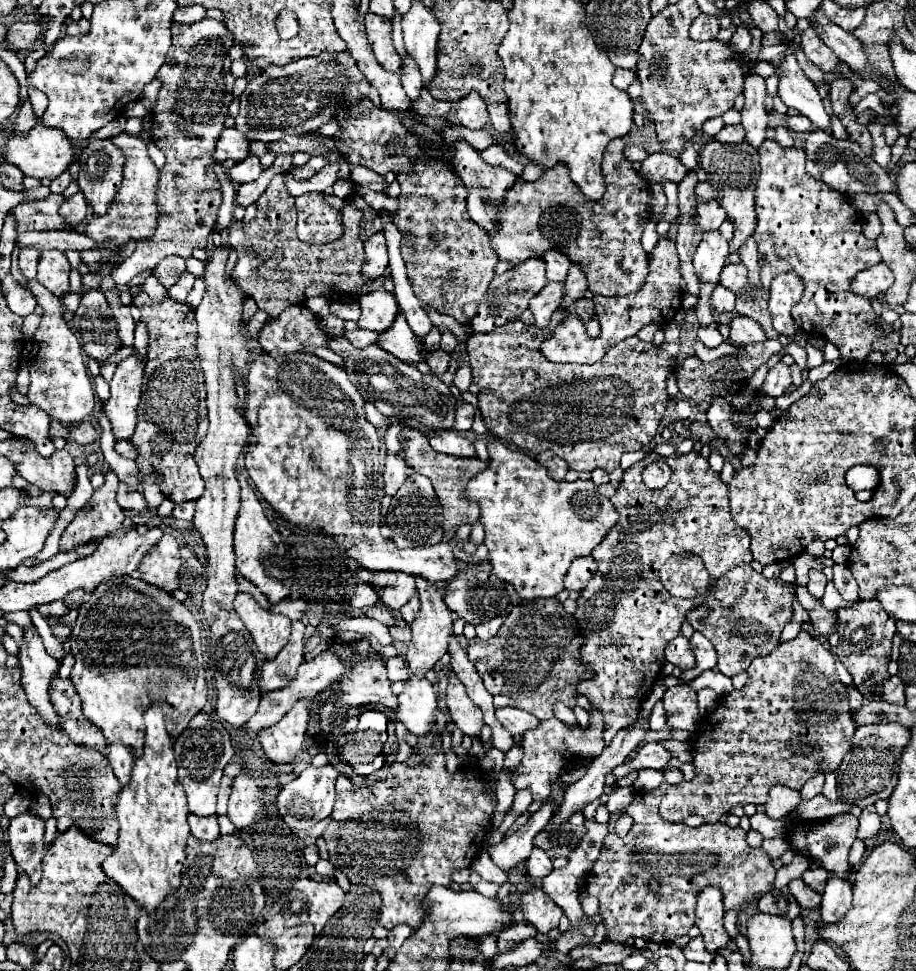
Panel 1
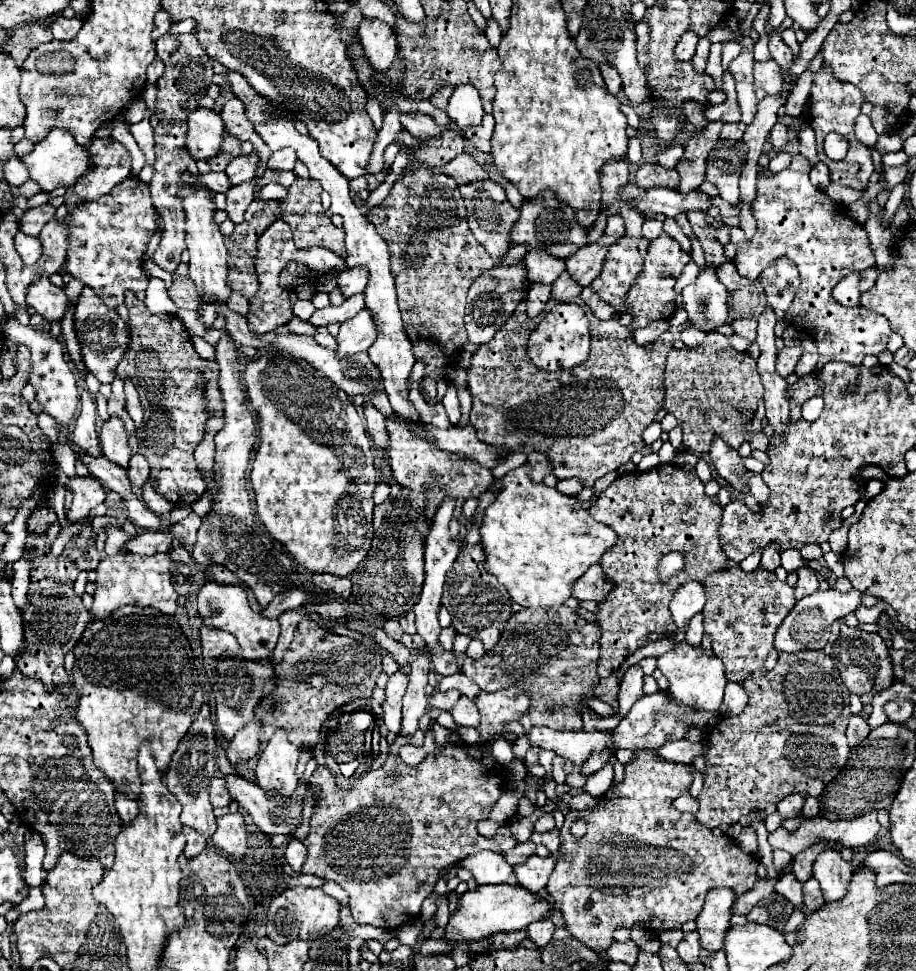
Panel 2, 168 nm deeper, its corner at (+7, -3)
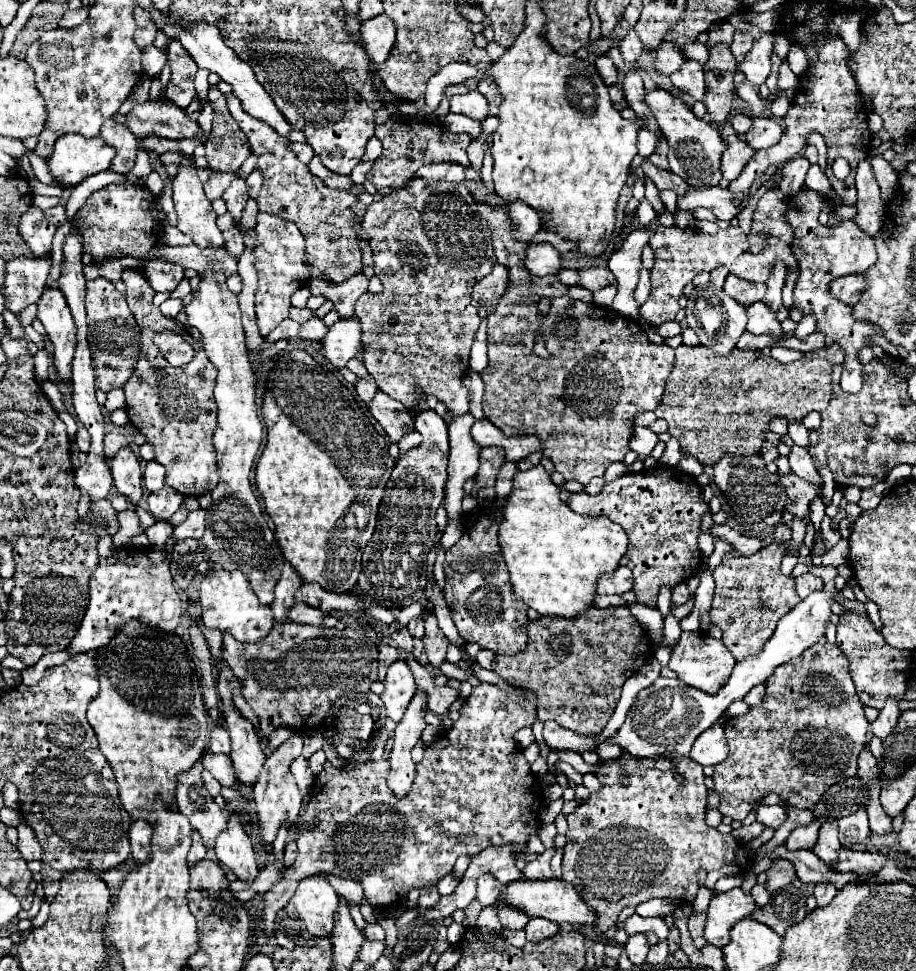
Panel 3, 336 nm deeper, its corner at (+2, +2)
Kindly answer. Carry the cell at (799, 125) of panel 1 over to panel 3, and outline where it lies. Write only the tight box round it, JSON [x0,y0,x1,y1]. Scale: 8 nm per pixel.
[745,117,783,149]

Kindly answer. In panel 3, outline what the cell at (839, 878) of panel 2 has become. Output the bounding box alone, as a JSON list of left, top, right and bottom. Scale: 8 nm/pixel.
[813,819,841,865]

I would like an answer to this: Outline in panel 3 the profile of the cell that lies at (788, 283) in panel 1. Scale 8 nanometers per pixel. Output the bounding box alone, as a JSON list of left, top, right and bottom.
[639,225,795,325]

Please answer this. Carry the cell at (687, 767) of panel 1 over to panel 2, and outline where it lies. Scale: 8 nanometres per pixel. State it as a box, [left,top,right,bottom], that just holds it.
[673,789,698,813]

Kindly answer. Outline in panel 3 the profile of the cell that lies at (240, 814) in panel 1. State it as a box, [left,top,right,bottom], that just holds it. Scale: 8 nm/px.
[215,815,259,883]

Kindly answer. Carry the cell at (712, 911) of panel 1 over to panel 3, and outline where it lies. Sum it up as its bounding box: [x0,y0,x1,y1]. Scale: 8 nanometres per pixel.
[705,887,757,947]

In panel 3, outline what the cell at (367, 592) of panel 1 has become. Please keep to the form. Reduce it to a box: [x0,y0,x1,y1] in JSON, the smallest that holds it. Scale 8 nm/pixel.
[287,603,323,625]

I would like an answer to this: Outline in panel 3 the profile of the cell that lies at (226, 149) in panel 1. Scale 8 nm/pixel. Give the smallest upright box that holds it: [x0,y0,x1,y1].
[127,99,201,139]

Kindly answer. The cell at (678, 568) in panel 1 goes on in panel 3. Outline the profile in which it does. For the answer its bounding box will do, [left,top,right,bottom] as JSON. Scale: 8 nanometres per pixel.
[711,543,801,659]

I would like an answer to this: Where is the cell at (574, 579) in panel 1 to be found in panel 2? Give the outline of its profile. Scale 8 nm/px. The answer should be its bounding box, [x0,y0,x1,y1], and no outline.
[572,564,612,602]

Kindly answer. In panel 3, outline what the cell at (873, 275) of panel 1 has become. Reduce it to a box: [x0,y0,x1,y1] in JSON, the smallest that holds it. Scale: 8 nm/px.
[829,275,863,305]

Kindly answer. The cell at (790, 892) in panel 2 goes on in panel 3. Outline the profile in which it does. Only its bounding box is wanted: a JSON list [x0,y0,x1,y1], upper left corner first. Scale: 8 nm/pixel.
[765,859,795,891]

